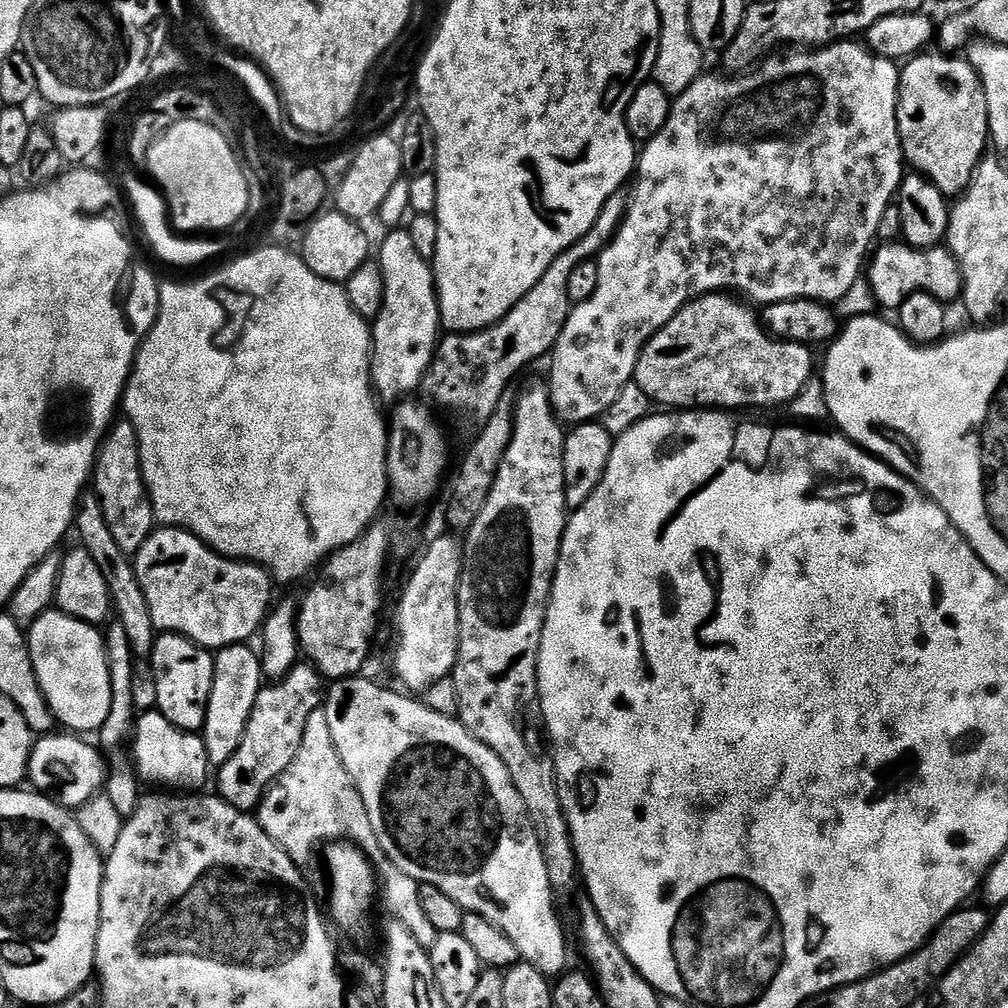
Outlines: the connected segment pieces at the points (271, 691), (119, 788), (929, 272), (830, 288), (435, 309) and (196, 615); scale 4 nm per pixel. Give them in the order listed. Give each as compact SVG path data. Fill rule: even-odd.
M308 662L297 664L281 680L265 683L254 702L254 710L246 722L246 734L242 738L238 750L225 764L219 765L220 789L218 789L218 795L220 799L225 800L240 812L251 813L253 810L259 809L273 782L284 773L286 766L290 766L290 762L294 762L294 758L298 754L298 746L302 746L306 722L309 720L310 714L321 711L325 695L324 677L315 666Z
M119 622L109 623L106 631L103 633L103 638L104 650L108 654L112 701L110 702L110 714L106 714L106 722L98 733L98 744L105 753L116 752L113 754L112 760L110 756L110 767L106 772L106 795L112 799L114 806L118 806L118 814L127 818L136 813L136 808L140 805L140 797L142 795L142 789L140 789L142 781L136 775L136 770L129 753L125 751L133 739L134 725L138 720L138 711L136 712L135 664L137 661L134 659L130 638L126 636L126 630ZM123 748L124 752L120 752Z
M903 242L881 243L879 247L871 253L870 263L866 268L866 280L867 276L868 284L872 287L873 298L876 299L882 307L889 308L889 310L899 308L903 300L910 298L910 294L914 294L915 292L934 294L934 298L945 302L951 302L951 300L959 301L962 296L960 267L954 258L954 254L948 251L947 247L944 246L937 246L935 248L912 248Z
M837 42L815 50L788 50L785 56L769 55L755 70L731 78L724 74L701 74L687 90L673 99L666 126L662 126L662 130L639 149L634 173L637 180L636 185L635 180L631 185L628 212L616 231L616 237L596 260L600 271L598 290L594 290L586 302L573 307L566 326L562 326L556 347L550 353L552 377L546 380L546 387L552 409L561 422L575 426L599 421L604 412L618 402L618 394L622 394L624 387L633 383L638 358L650 338L667 326L689 300L709 294L739 294L749 296L744 298L759 306L783 300L819 300L821 304L832 306L855 286L859 276L861 279L866 261L878 240L878 222L882 222L882 214L886 214L900 191L900 183L906 175L906 161L896 117L900 68L897 61L877 56L863 43L856 43L860 42Z
M406 230L392 232L381 242L378 263L382 270L382 278L386 282L386 294L382 310L371 325L372 386L381 401L400 402L421 391L426 370L434 358L437 344L442 339L440 303L436 297L436 274L432 271L429 260L418 254L418 249L414 247L414 242Z
M171 526L157 527L152 536L134 557L136 577L146 594L150 618L157 633L176 632L209 650L219 650L231 644L251 641L251 636L261 631L264 620L273 607L274 581L265 568L246 560L230 560L212 551L193 532Z

